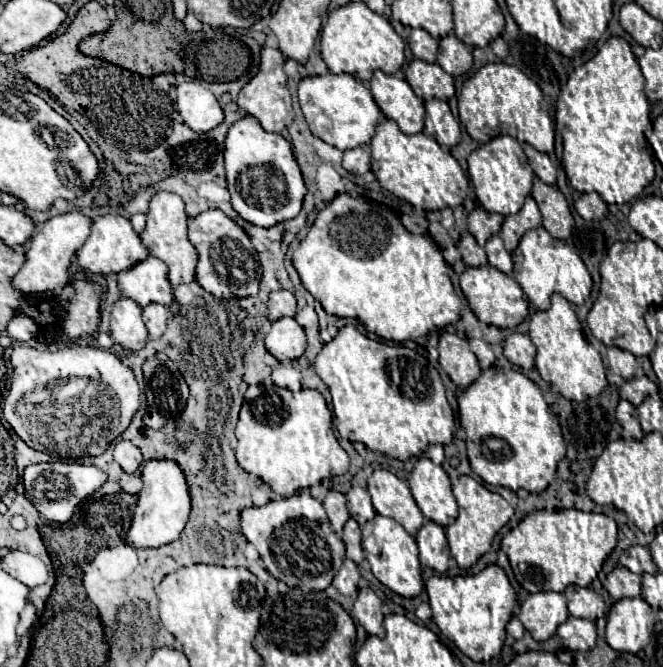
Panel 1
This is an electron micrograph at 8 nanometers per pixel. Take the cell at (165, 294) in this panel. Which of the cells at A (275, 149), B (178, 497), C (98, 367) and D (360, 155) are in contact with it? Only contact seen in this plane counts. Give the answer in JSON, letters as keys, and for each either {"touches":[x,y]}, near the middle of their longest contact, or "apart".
{"A":"apart","B":"apart","C":"apart","D":"apart"}

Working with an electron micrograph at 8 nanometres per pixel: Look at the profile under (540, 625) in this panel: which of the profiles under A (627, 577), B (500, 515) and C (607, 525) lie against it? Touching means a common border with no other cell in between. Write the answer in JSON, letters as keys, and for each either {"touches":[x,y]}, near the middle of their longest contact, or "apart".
{"A":"apart","B":"apart","C":{"touches":[547,591]}}

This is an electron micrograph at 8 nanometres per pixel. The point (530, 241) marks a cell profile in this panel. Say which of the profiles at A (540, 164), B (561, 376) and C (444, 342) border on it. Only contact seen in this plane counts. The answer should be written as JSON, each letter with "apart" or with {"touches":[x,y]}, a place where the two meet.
{"A":"apart","B":{"touches":[551,298]},"C":"apart"}

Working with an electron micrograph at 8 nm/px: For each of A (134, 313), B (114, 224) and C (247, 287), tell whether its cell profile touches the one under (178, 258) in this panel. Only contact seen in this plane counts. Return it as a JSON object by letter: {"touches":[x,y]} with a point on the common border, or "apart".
{"A":"apart","B":{"touches":[143,244]},"C":{"touches":[194,246]}}

